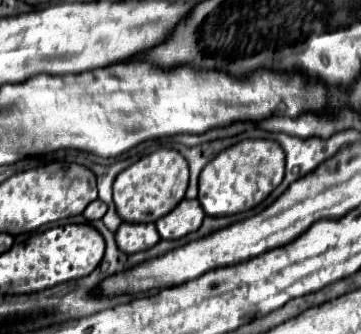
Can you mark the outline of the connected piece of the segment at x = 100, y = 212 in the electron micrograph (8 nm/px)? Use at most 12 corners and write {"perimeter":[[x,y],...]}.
{"perimeter":[[101,200],[85,208],[83,216],[89,222],[103,218],[107,204]]}

